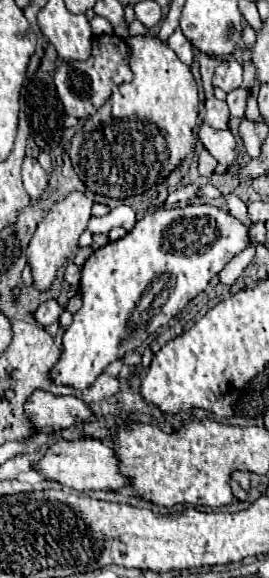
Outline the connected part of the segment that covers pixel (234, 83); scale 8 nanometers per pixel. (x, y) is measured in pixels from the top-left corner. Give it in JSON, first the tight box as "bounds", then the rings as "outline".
{"bounds":[214,60,242,92],"outline":[[[236,60],[220,62],[214,72],[214,86],[222,88],[224,92],[240,88],[242,86],[242,64]]]}

